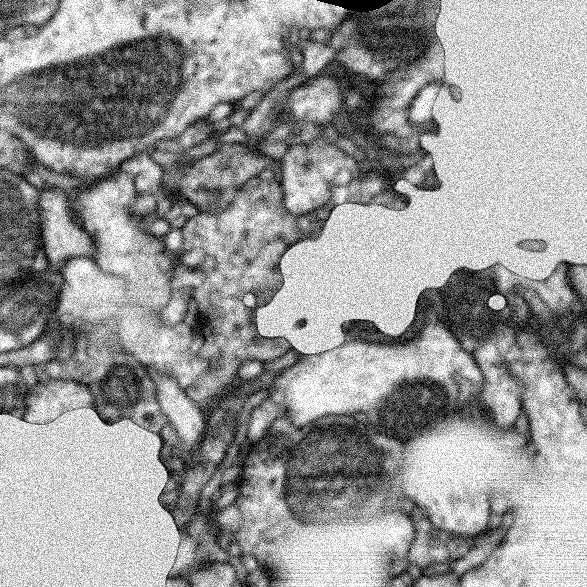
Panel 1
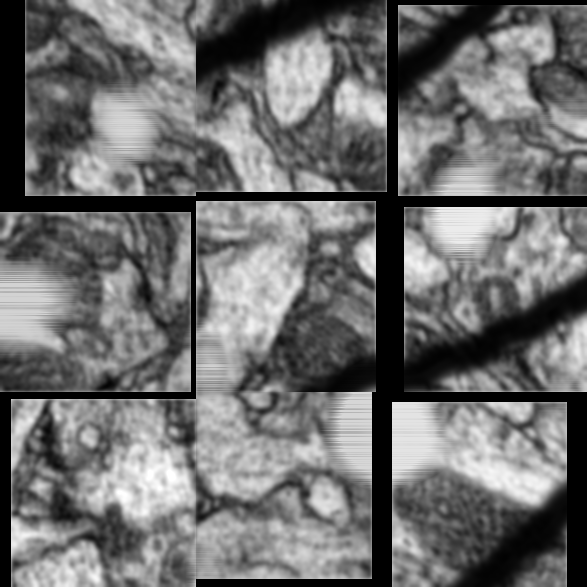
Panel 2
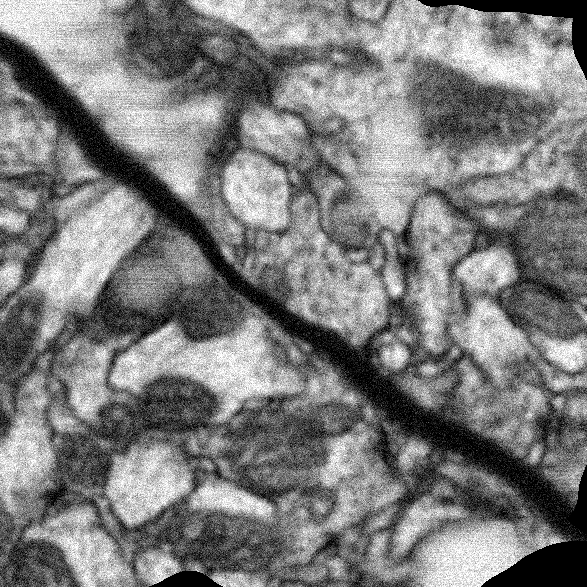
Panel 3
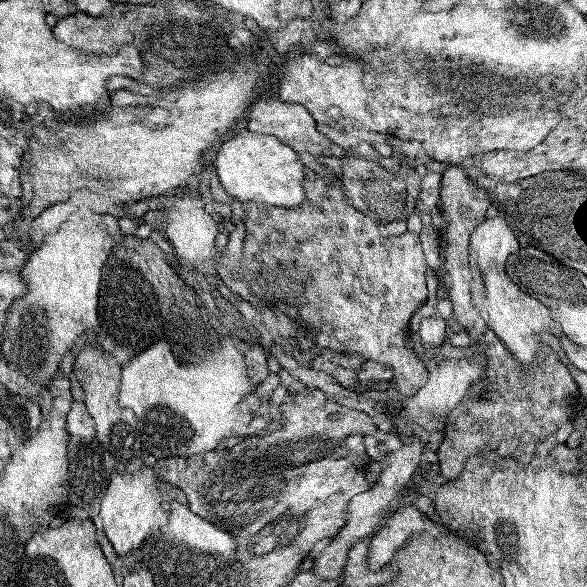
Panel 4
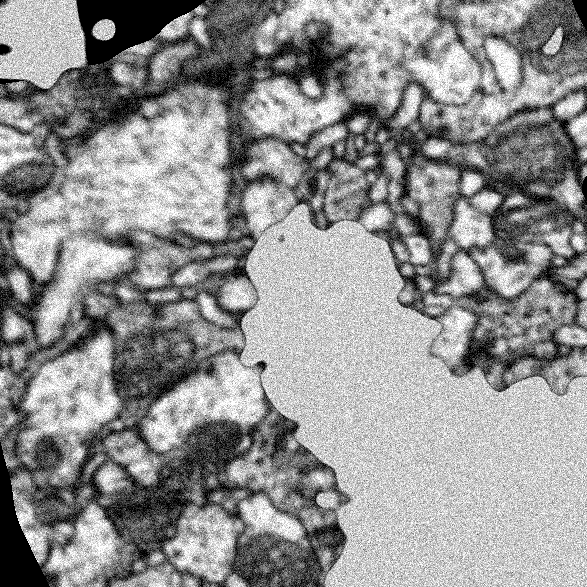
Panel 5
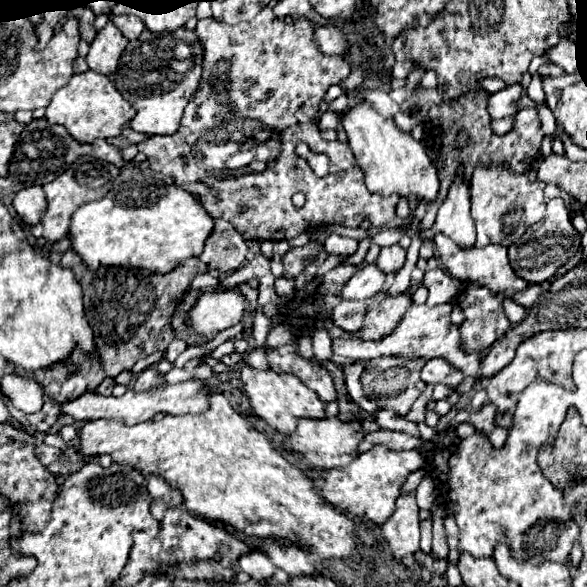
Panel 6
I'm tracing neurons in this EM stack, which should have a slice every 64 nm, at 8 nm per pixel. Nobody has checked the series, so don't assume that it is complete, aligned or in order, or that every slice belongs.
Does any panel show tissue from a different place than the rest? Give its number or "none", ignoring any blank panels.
none

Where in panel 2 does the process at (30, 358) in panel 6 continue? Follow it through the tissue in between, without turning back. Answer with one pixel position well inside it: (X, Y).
(244, 301)

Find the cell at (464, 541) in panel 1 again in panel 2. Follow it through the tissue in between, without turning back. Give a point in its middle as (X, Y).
(315, 140)

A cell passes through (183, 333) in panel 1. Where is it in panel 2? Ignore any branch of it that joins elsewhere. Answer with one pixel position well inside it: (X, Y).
(586, 352)

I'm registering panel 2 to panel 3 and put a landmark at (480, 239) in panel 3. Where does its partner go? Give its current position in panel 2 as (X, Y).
(520, 16)

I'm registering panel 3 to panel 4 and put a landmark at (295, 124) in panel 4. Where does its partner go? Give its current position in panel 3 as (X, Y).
(288, 139)

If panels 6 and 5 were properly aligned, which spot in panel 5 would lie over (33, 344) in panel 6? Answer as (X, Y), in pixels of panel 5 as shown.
(56, 394)

